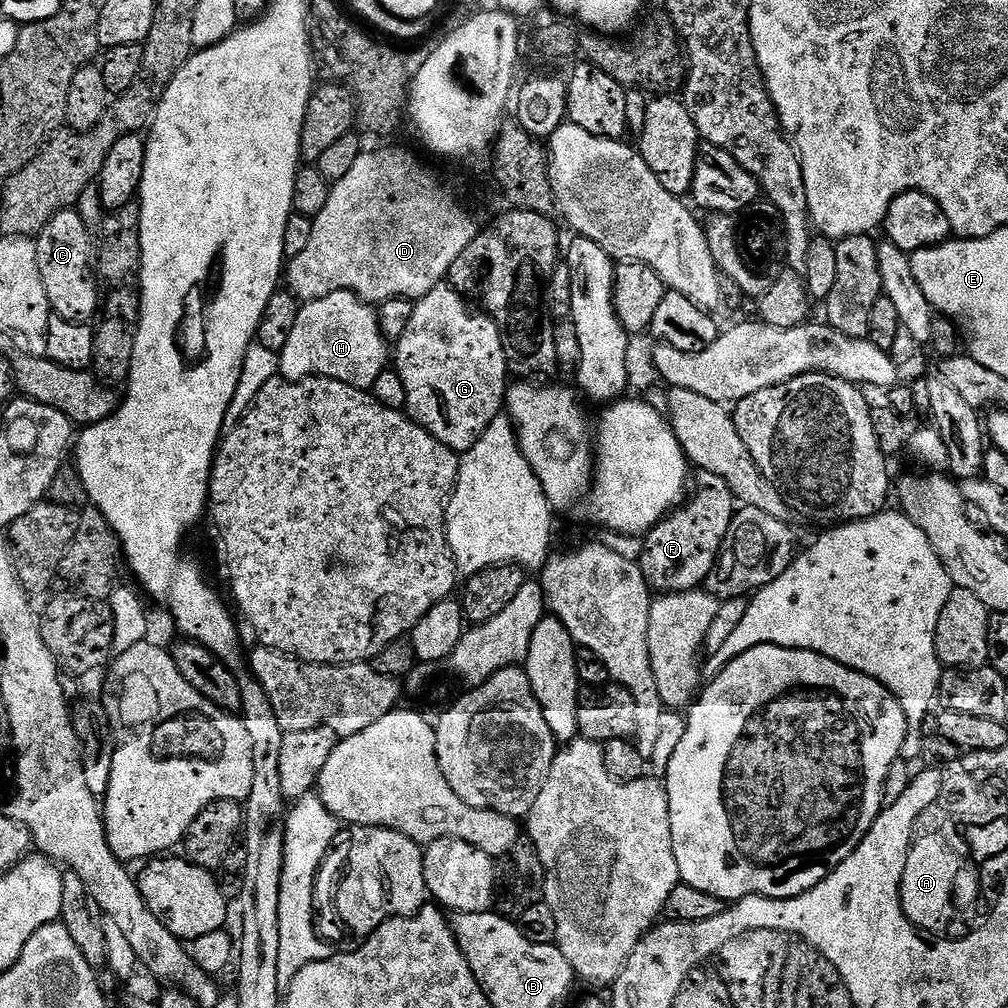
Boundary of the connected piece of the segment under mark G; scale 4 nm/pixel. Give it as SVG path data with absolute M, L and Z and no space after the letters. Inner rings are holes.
M451 283L434 286L430 294L415 301L406 334L394 344L394 370L406 386L407 415L457 454L468 452L486 434L486 426L501 415L510 387L510 369L498 326L487 314L475 316L463 299L467 300Z

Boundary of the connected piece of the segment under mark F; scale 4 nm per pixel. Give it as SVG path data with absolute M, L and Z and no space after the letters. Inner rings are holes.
M697 471L690 498L658 521L643 537L644 549L638 563L649 589L656 594L697 591L710 570L714 570L714 562L720 557L720 547L737 511L738 504L728 483L718 478L718 474Z

